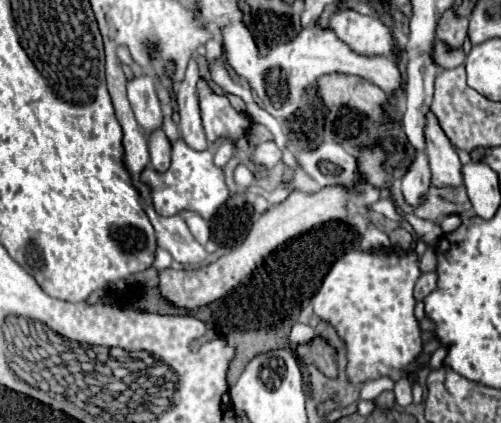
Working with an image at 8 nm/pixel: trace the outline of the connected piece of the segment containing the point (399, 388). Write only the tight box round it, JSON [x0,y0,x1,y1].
[394,378,412,406]

